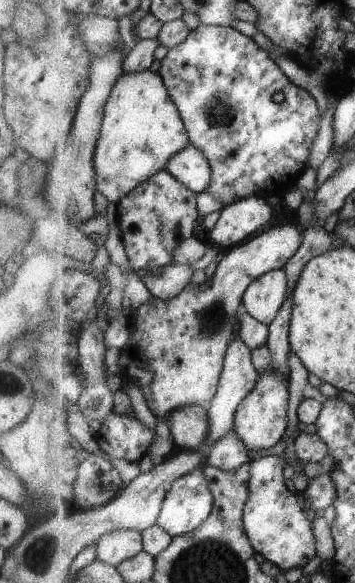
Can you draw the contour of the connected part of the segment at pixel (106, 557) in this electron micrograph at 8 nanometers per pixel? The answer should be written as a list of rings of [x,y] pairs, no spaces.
[[[113,530],[107,532],[99,540],[97,560],[106,564],[119,566],[121,562],[129,560],[143,551],[142,532],[137,530]]]

